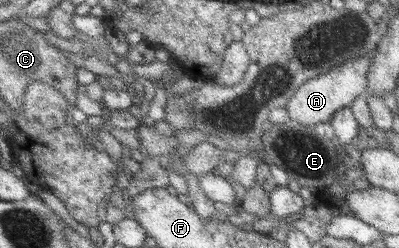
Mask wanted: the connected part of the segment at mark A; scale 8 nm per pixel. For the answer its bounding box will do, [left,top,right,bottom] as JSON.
[286,57,372,129]

